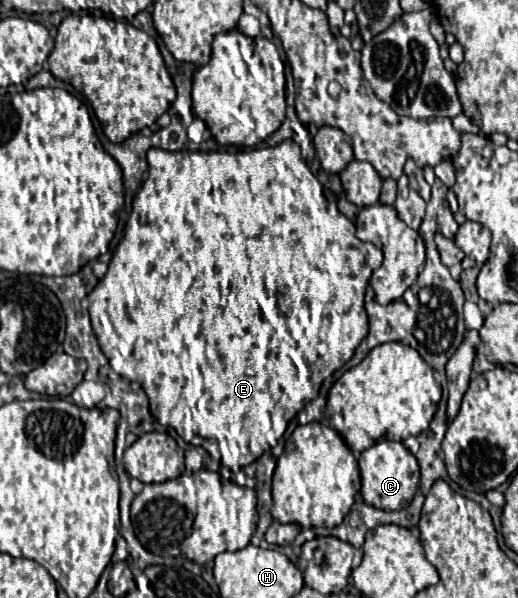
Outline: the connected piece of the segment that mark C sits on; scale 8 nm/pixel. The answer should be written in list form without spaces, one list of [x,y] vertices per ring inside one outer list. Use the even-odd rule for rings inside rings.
[[[376,442],[362,452],[360,460],[362,488],[360,494],[366,504],[382,510],[402,510],[408,508],[420,482],[420,468],[416,456],[402,442]]]

